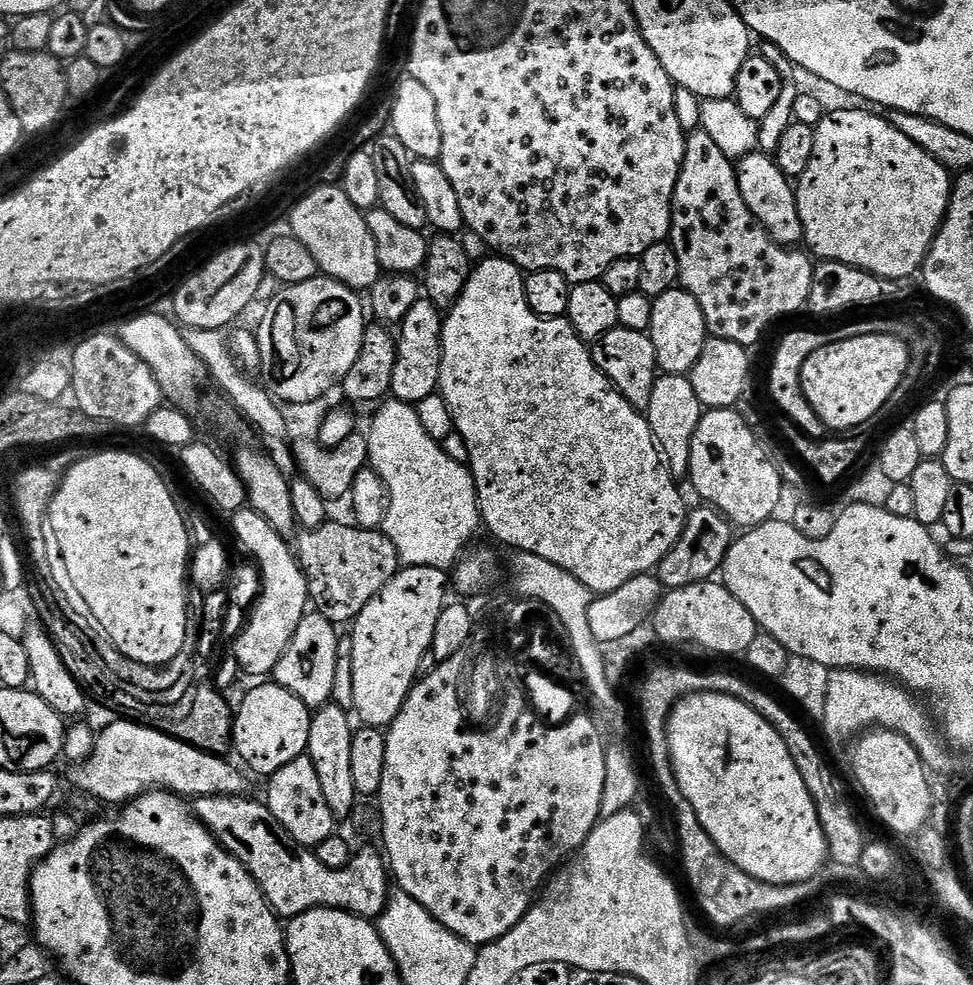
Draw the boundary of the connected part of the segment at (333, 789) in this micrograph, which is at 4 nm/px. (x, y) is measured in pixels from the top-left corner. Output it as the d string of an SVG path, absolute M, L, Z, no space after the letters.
M329 702L312 712L312 725L306 754L314 762L314 770L318 770L318 782L322 785L322 794L330 805L330 810L340 822L347 821L351 817L358 803L358 793L350 767L350 742L353 731L353 717L334 703Z

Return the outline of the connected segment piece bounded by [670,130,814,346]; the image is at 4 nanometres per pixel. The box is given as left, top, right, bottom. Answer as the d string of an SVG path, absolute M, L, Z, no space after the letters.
M692 130L686 136L684 165L678 178L678 186L672 195L672 230L670 243L678 254L680 271L679 287L690 293L702 306L709 337L753 346L768 324L783 316L805 311L812 289L814 260L807 251L793 250L783 244L775 244L770 234L750 214L746 202L742 202L742 190L738 186L736 164L729 160L714 138L702 130Z

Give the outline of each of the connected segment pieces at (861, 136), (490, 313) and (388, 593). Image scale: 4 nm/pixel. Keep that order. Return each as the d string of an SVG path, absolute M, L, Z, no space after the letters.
M840 108L837 112L829 111L820 119L815 129L814 154L810 154L810 166L806 166L806 170L798 177L798 183L795 185L798 214L802 218L804 227L803 243L806 245L807 251L821 261L833 260L849 264L855 268L861 268L872 276L879 276L881 280L904 282L907 276L912 276L915 272L917 275L938 234L940 223L944 221L948 202L952 197L954 180L948 169L943 168L934 158L930 158L930 154L926 154L926 150L922 150L922 146L910 142L910 138L906 138L906 134L902 134L902 130L895 128L883 115L875 116L874 113L863 112L860 108Z
M496 254L491 258L479 261L473 267L469 280L466 282L465 288L461 292L461 296L457 298L455 304L447 309L444 316L444 329L442 330L442 362L440 363L440 386L438 389L439 395L444 397L446 406L450 406L452 411L452 422L454 430L458 434L462 434L462 438L466 438L466 446L470 450L470 458L468 464L472 469L472 477L476 483L476 500L480 504L480 519L485 529L489 528L498 539L504 544L509 544L512 550L516 552L529 552L538 558L542 558L546 562L550 562L554 566L558 566L563 572L569 572L578 582L582 582L594 594L600 592L619 593L622 586L626 586L634 579L635 576L643 576L651 573L653 570L659 569L660 564L666 558L668 551L673 548L678 542L678 538L684 529L684 522L688 519L689 509L684 508L684 500L680 497L680 492L676 489L677 481L674 479L671 472L662 463L662 453L657 445L656 439L652 436L652 431L648 425L647 415L636 405L631 404L620 392L619 388L615 387L611 380L604 375L601 365L592 361L592 356L588 353L589 345L581 340L578 333L574 330L574 326L566 318L559 320L546 320L543 316L534 314L534 310L530 310L530 306L526 302L526 290L524 289L525 273L512 260L505 260L503 256Z
M401 567L396 576L386 582L383 590L366 602L362 614L352 621L350 643L354 662L354 716L361 725L384 730L394 722L394 718L398 718L398 710L402 710L413 684L421 675L420 663L432 651L434 626L438 626L438 614L442 614L449 599L448 588L450 592L450 576L443 568Z

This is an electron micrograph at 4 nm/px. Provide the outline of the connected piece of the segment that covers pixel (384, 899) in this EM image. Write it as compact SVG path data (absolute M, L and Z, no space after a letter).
M244 794L239 796L197 796L194 800L194 811L196 817L212 832L213 838L235 860L242 862L245 870L258 882L258 886L264 891L264 896L268 900L268 905L275 910L277 916L291 918L311 908L342 908L345 912L354 913L355 916L363 916L365 920L375 921L384 913L390 895L390 887L388 888L390 869L385 857L379 851L377 851L378 853L357 851L353 855L352 861L345 868L340 868L336 872L321 864L313 863L311 865L312 884L304 884L305 853L300 850L288 852L290 841L287 832L278 821L266 818L266 808L261 801L259 804L256 800L247 800L248 798Z

